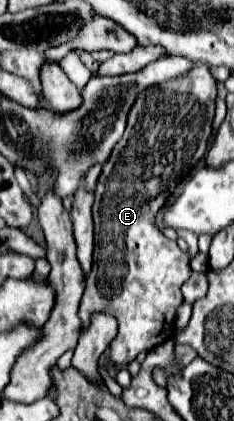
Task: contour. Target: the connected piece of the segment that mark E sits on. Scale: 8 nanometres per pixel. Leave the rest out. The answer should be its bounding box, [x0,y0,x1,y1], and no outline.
[79,65,217,365]

